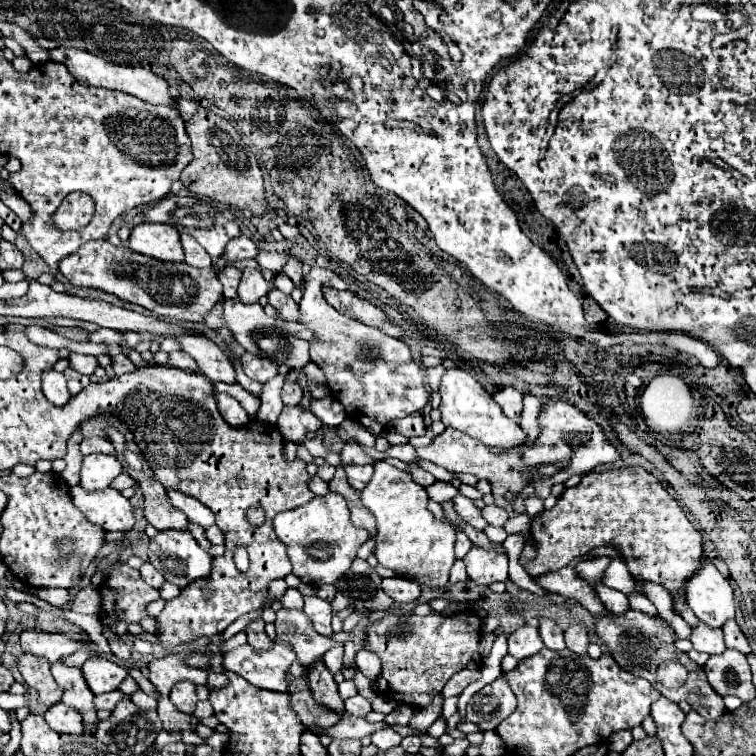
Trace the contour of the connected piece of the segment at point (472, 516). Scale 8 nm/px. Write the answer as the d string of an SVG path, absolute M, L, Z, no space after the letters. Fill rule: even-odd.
M456 495L456 497L452 497L452 503L454 503L454 511L458 513L458 517L462 517L466 523L470 523L474 529L484 529L488 523L484 521L484 517L482 517L482 513L480 513L480 509L470 501L470 499L466 499L464 495Z

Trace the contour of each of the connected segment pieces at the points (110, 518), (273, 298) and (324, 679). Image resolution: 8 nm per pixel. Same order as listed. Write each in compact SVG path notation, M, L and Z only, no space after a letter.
M80 485L70 489L72 503L84 513L84 517L100 525L104 531L130 531L134 527L134 509L122 493L112 487L102 491L86 491Z
M272 289L272 291L270 291L268 303L278 309L278 317L280 317L280 319L286 319L286 321L300 321L298 305L294 303L294 299L292 299L290 295L282 293L280 289Z
M318 659L318 663L312 663L306 671L306 677L308 677L308 683L310 683L310 689L314 693L314 699L318 703L324 703L326 707L338 711L338 713L344 713L344 701L340 699L338 695L338 689L336 689L336 681L332 677L330 671L326 671L326 665L322 663L322 659Z

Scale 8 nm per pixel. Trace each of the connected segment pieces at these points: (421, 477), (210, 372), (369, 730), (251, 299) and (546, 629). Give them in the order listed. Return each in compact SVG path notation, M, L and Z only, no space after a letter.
M410 465L410 469L412 469L412 479L418 483L418 485L422 485L422 487L426 487L426 485L430 485L430 483L434 483L434 477L430 475L430 473L426 473L426 471L422 471L420 467L416 467L416 465Z
M186 335L186 337L178 337L182 349L186 353L190 353L200 371L210 379L210 381L222 381L222 383L236 383L236 373L234 367L230 365L228 355L208 337L202 335Z
M348 713L342 715L342 719L328 729L316 729L316 735L328 735L332 739L364 739L368 735L372 735L374 731L378 731L384 727L390 727L382 721L382 723L370 723L364 717L352 717Z
M244 269L242 281L238 287L238 297L244 303L256 303L260 297L268 295L268 291L270 291L270 283L262 277L258 269Z
M540 619L540 637L544 639L544 645L548 647L548 649L556 649L556 651L560 651L560 649L566 649L566 643L564 643L564 633L562 633L562 629L554 623L554 621L550 621L550 619Z

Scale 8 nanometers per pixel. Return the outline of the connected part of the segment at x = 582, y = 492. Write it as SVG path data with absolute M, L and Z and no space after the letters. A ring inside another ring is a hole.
M620 467L620 469L586 473L576 487L566 489L558 497L552 509L544 509L540 515L532 517L530 537L536 547L536 557L526 565L526 571L532 579L566 567L576 555L584 555L596 547L610 545L622 549L622 559L626 561L626 567L634 579L634 591L638 595L644 595L640 581L652 581L652 583L660 583L670 593L672 601L676 597L686 601L686 583L692 575L698 573L698 567L702 567L702 561L706 559L702 533L686 517L678 501L664 489L664 485L642 467Z

